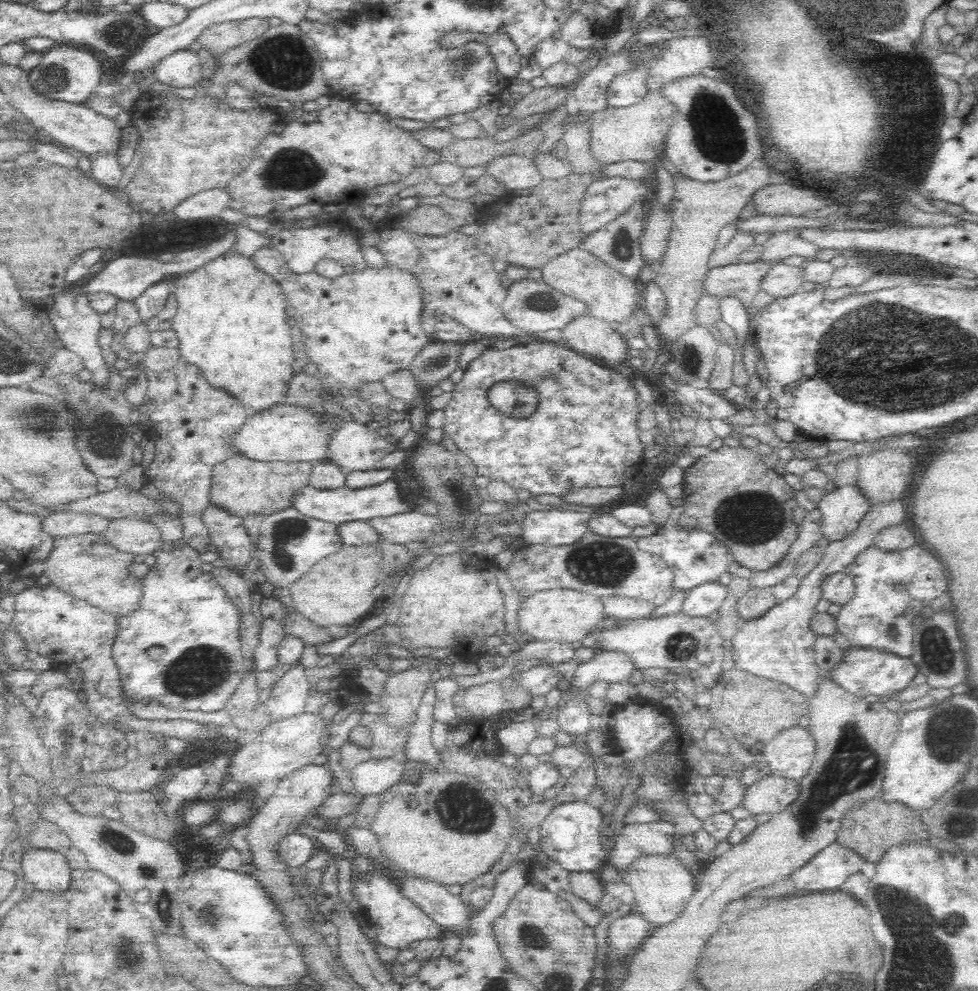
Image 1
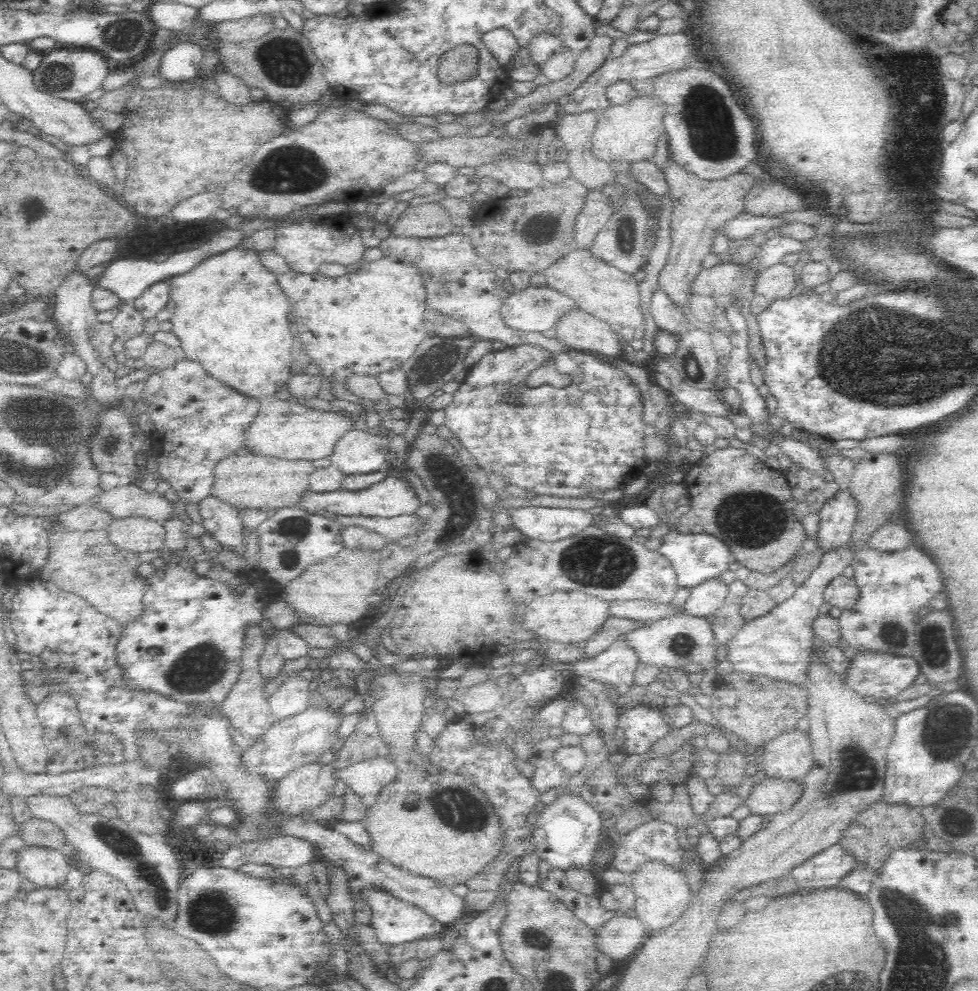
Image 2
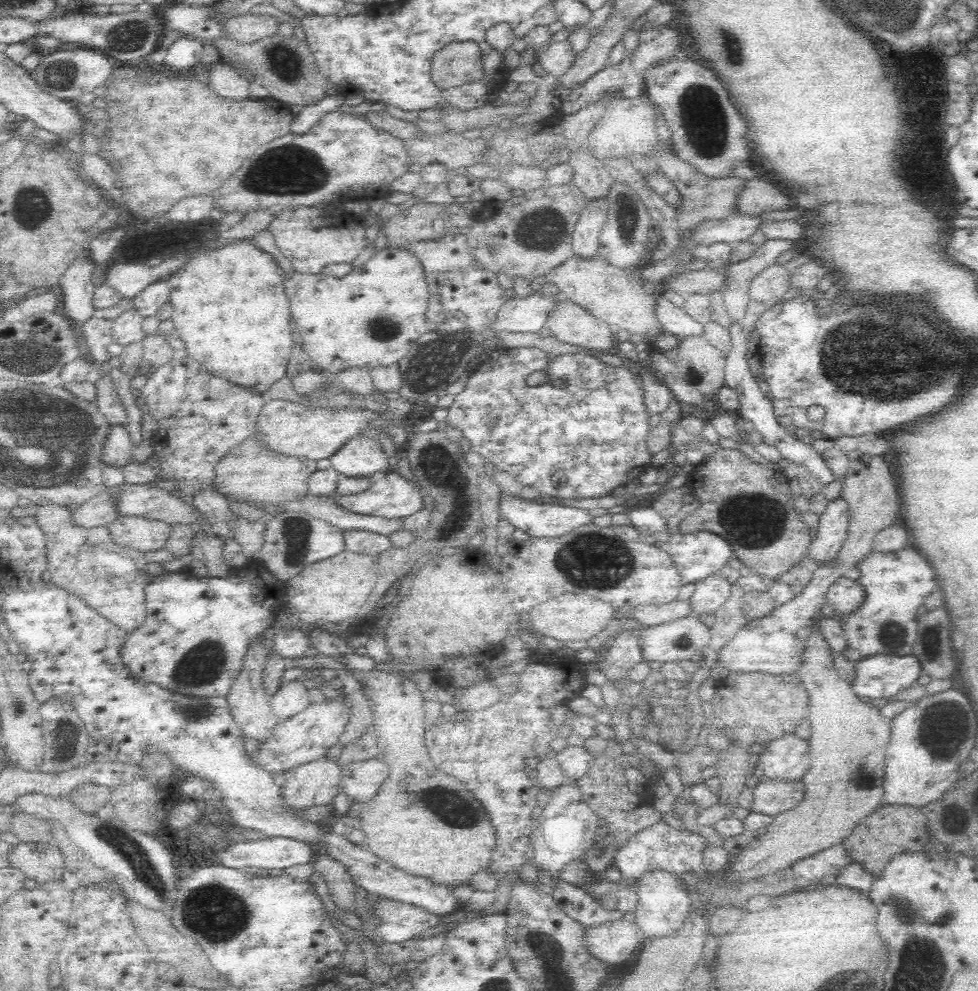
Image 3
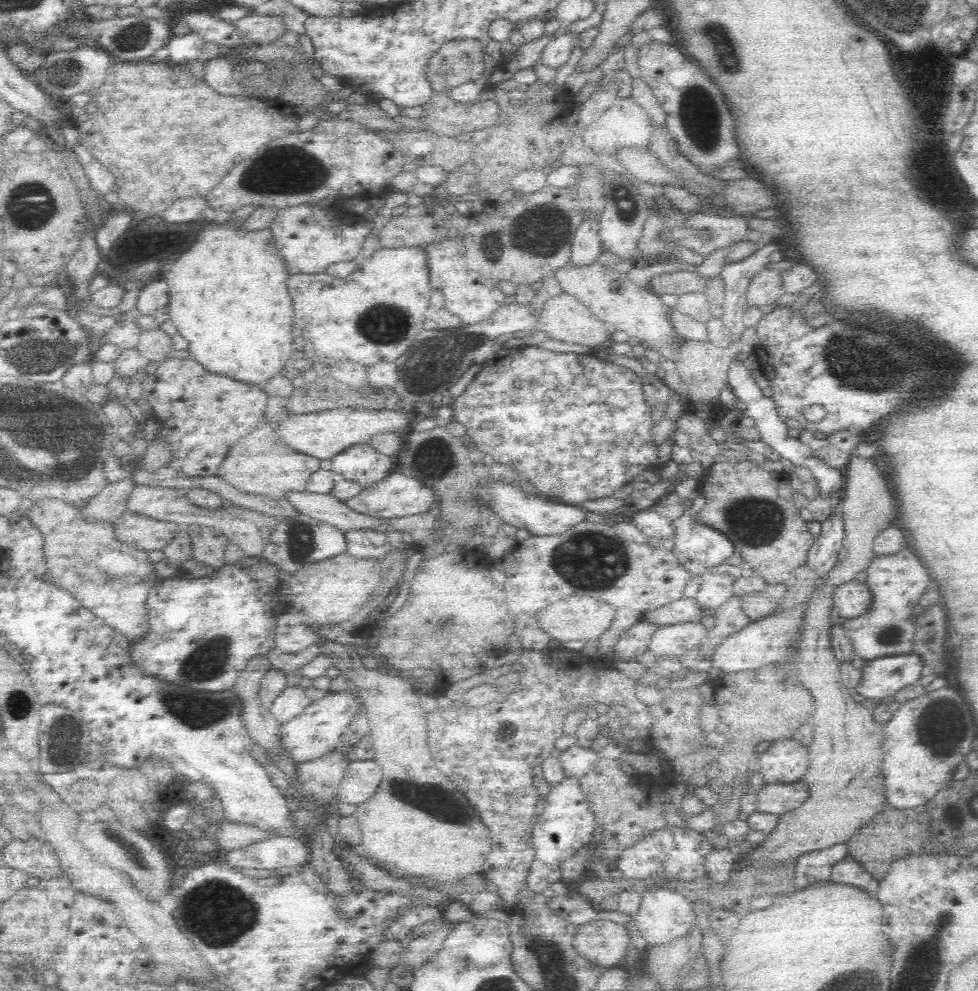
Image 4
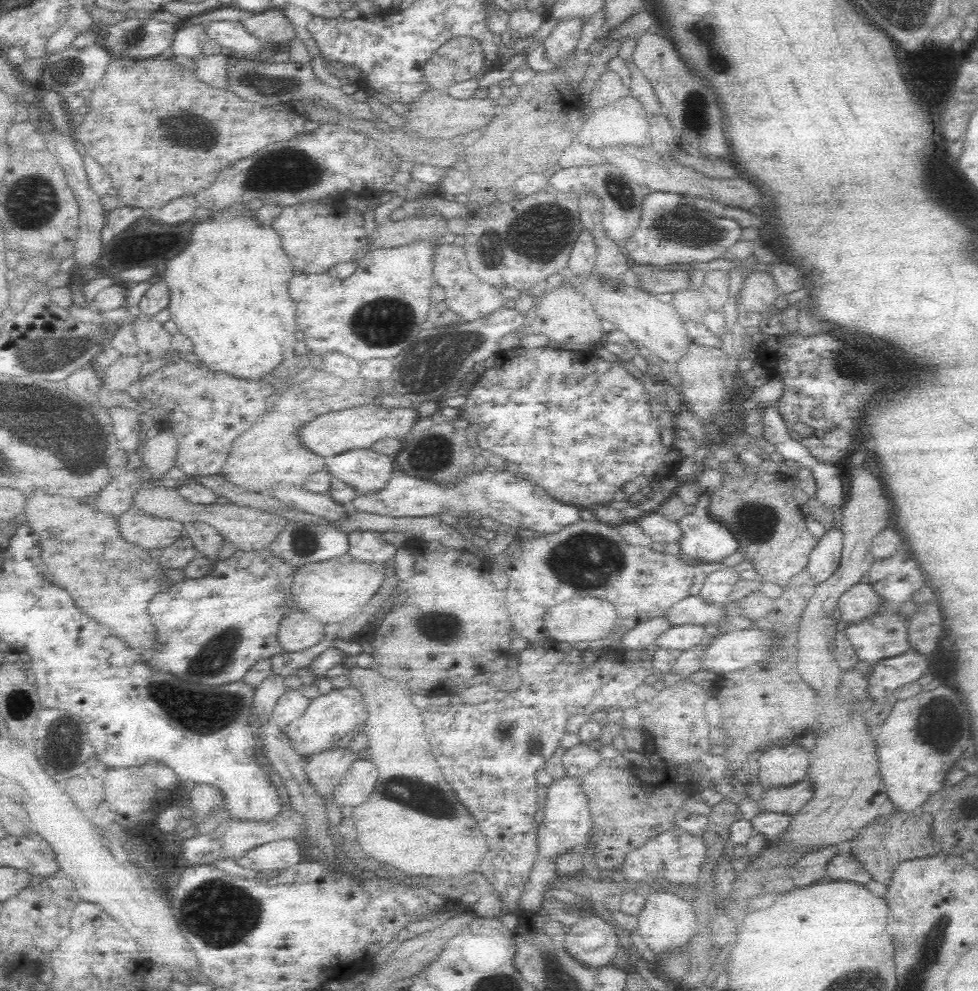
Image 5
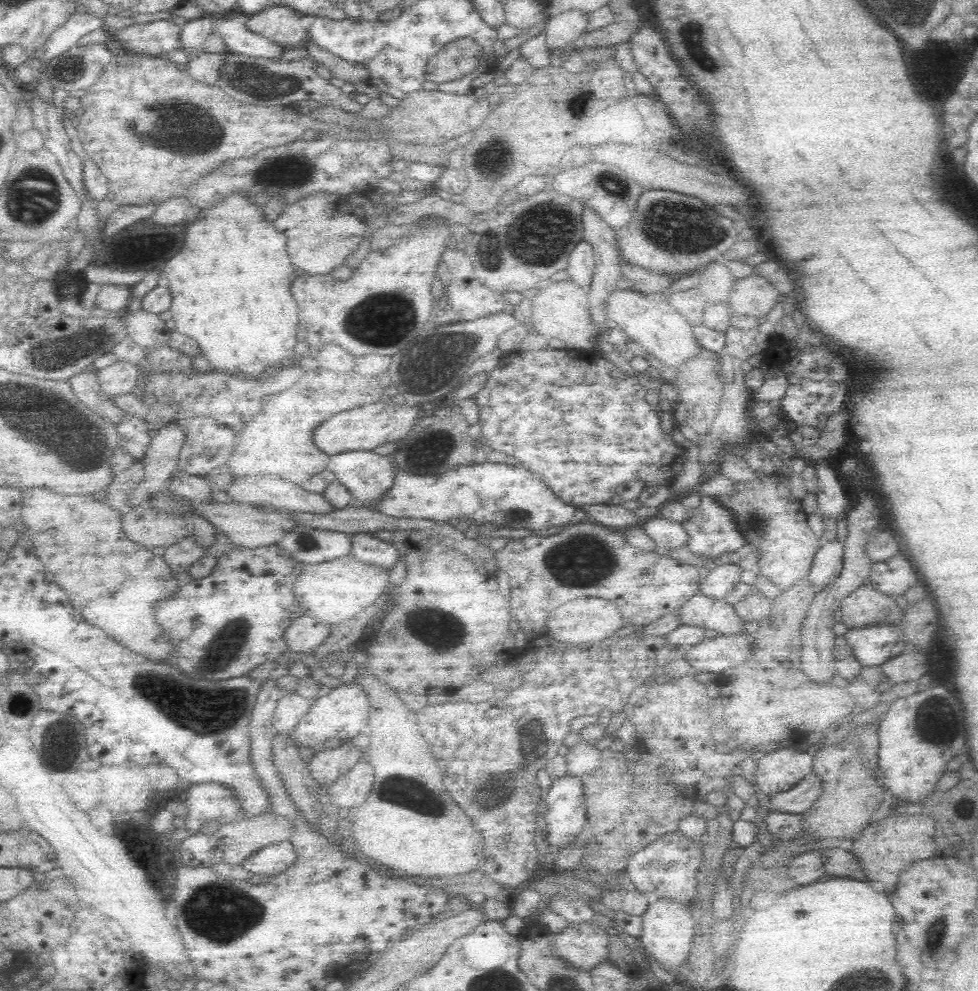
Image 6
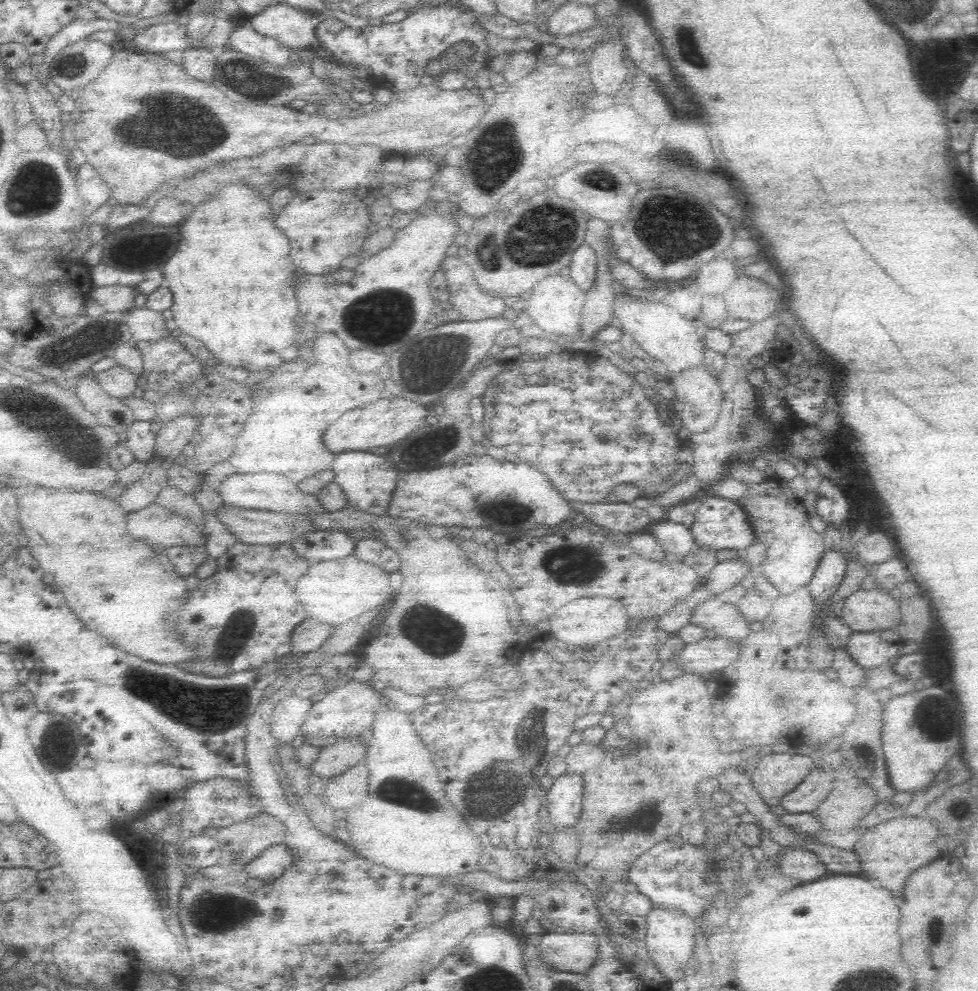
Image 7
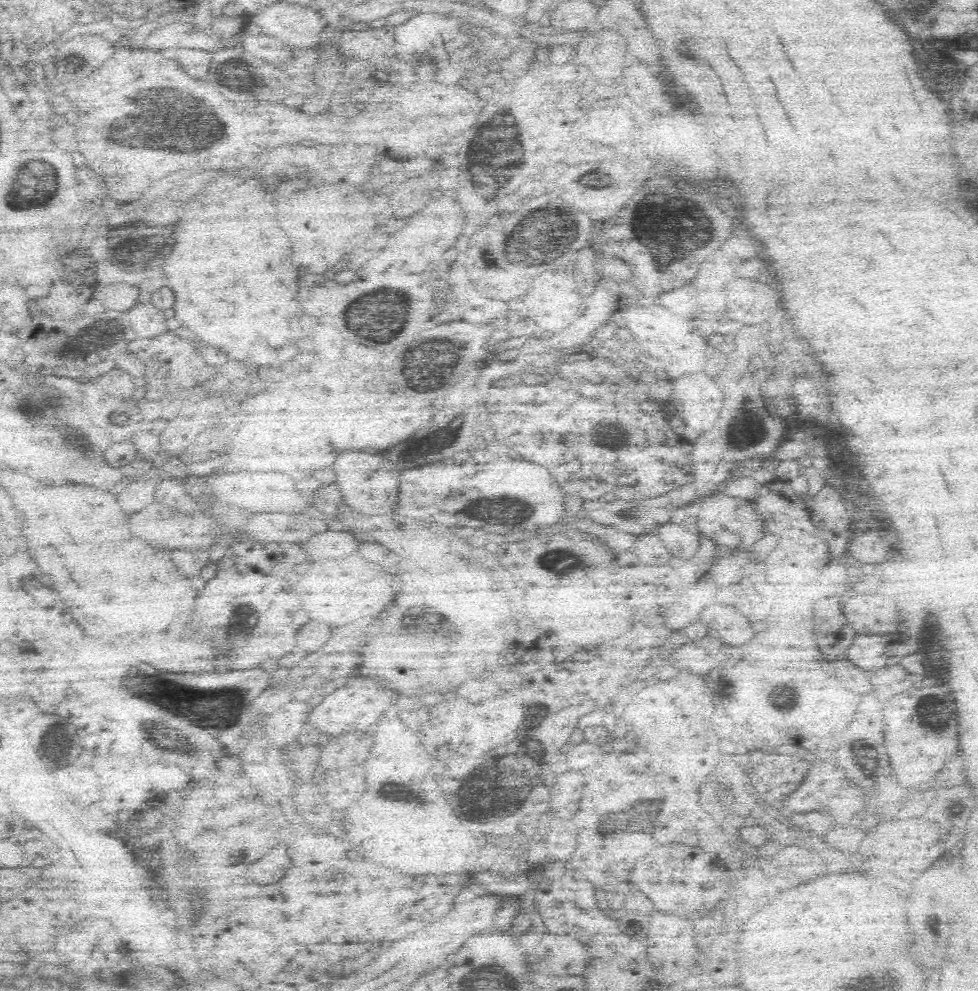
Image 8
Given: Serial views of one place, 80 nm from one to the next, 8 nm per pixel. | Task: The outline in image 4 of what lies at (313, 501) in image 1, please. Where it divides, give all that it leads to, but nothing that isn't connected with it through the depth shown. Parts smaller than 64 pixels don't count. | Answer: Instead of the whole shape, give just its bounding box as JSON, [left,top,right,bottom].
[345,472,440,518]

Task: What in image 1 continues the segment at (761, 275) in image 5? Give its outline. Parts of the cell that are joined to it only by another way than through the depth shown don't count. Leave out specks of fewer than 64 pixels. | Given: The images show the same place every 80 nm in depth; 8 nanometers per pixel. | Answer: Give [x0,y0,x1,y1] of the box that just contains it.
[760,262,805,299]

